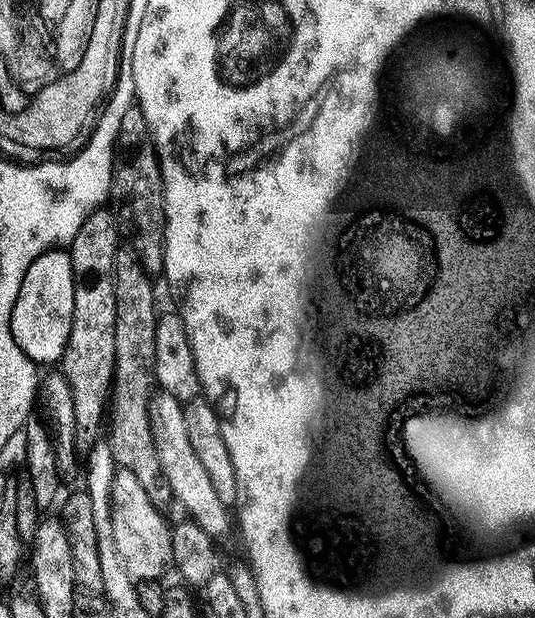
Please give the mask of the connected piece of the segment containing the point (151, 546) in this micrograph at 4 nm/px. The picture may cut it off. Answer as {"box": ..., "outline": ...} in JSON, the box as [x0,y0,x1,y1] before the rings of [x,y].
{"box":[108,468,171,582],"outline":[[[115,468],[114,478],[110,483],[108,496],[110,503],[110,525],[108,532],[112,535],[116,551],[135,582],[152,581],[161,578],[166,565],[171,564],[170,556],[170,530],[171,526],[166,525],[163,510],[157,509],[148,499],[144,487],[140,487],[136,475],[127,469]]]}

